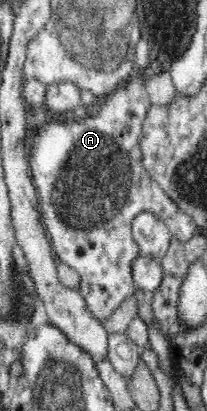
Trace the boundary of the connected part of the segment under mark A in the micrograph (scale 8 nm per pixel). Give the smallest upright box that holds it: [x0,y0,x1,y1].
[28,38,177,324]

